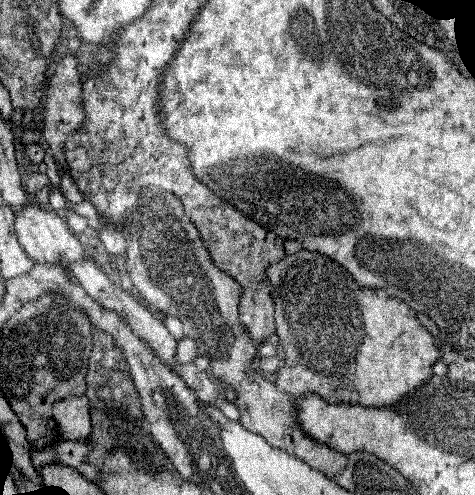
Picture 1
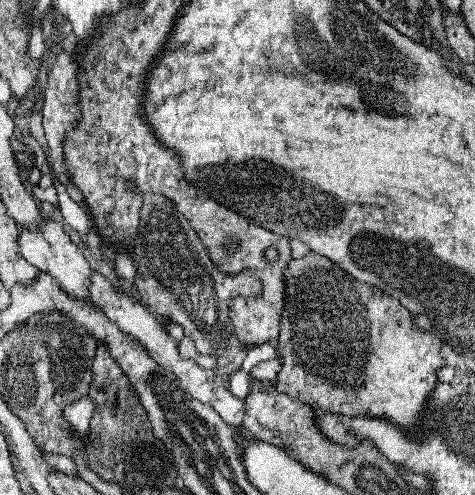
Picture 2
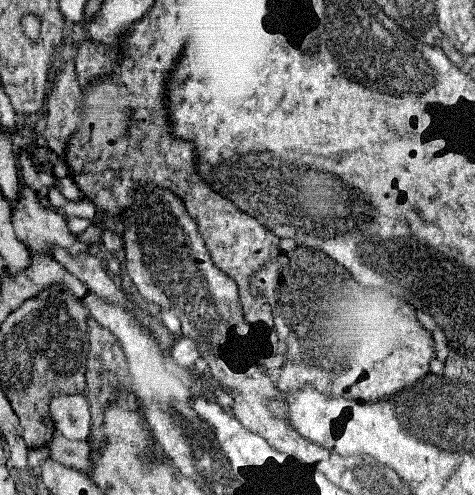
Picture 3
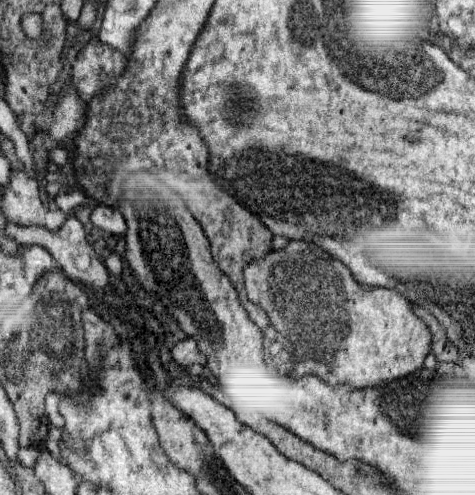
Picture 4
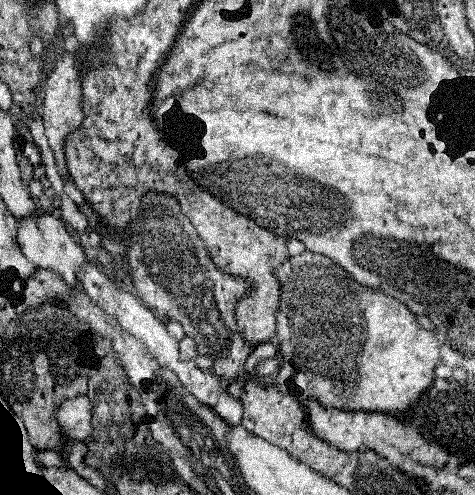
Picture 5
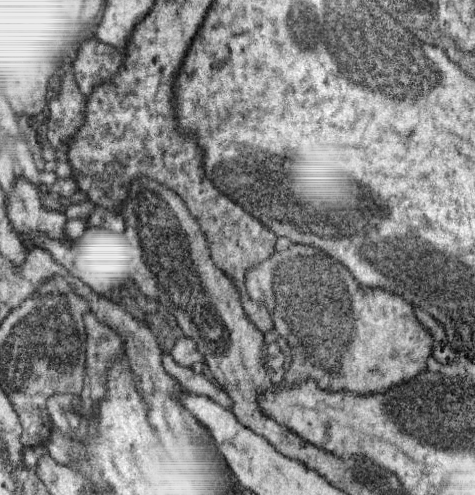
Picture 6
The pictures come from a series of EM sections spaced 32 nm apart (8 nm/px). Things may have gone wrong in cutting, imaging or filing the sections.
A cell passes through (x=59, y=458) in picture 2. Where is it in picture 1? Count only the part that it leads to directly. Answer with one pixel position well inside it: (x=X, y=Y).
(x=46, y=456)

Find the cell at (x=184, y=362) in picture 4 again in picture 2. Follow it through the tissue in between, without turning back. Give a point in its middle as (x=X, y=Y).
(x=187, y=349)

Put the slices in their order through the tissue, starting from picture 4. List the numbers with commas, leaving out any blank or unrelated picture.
4, 6, 3, 1, 5, 2

